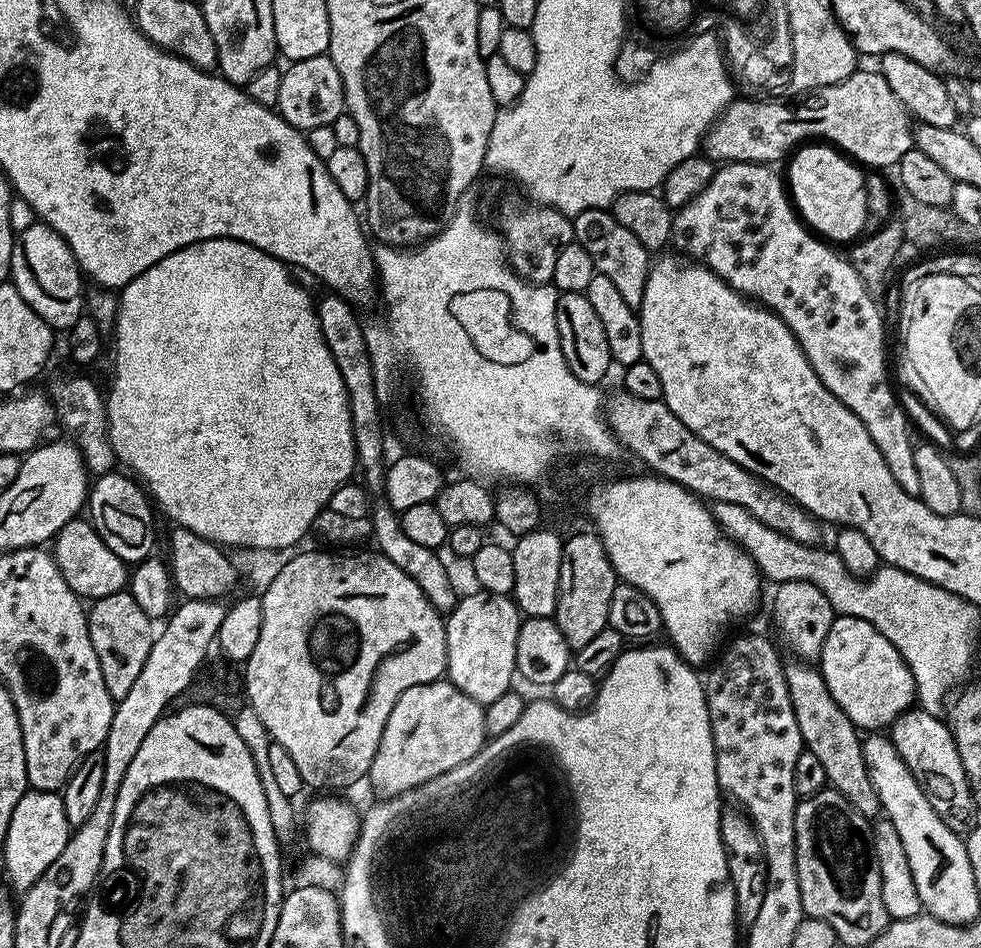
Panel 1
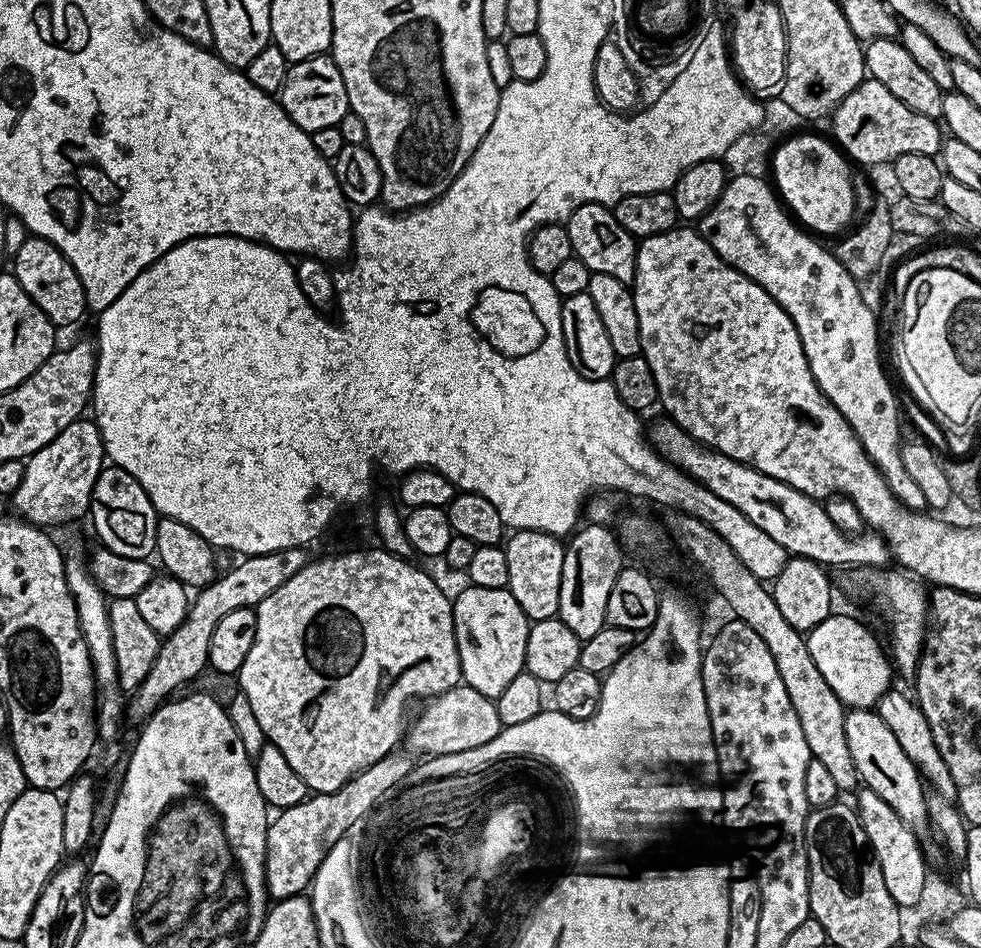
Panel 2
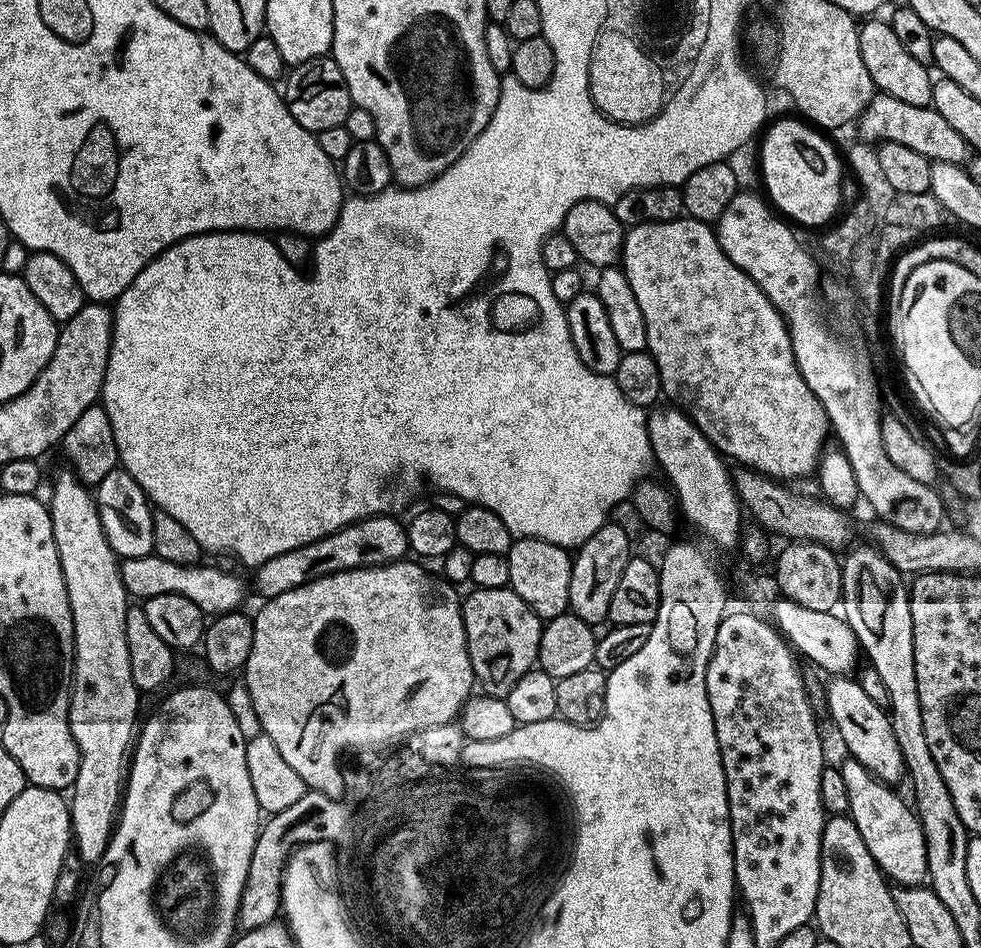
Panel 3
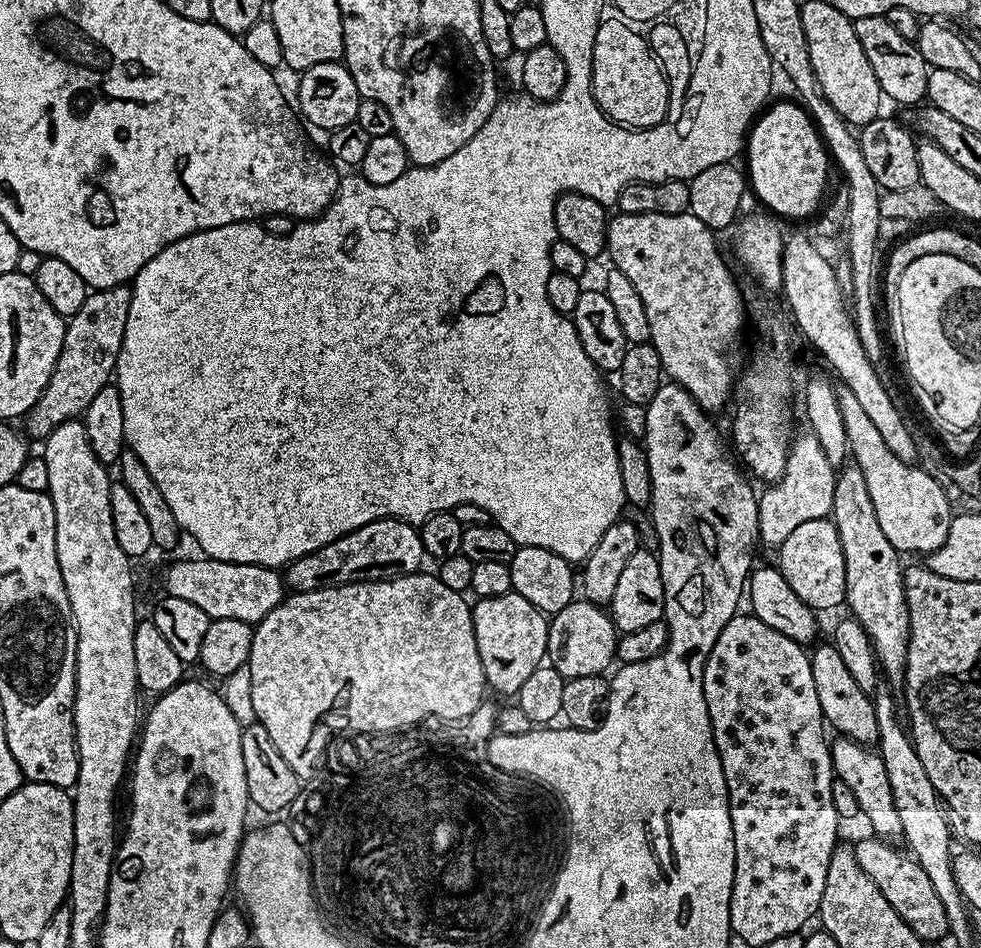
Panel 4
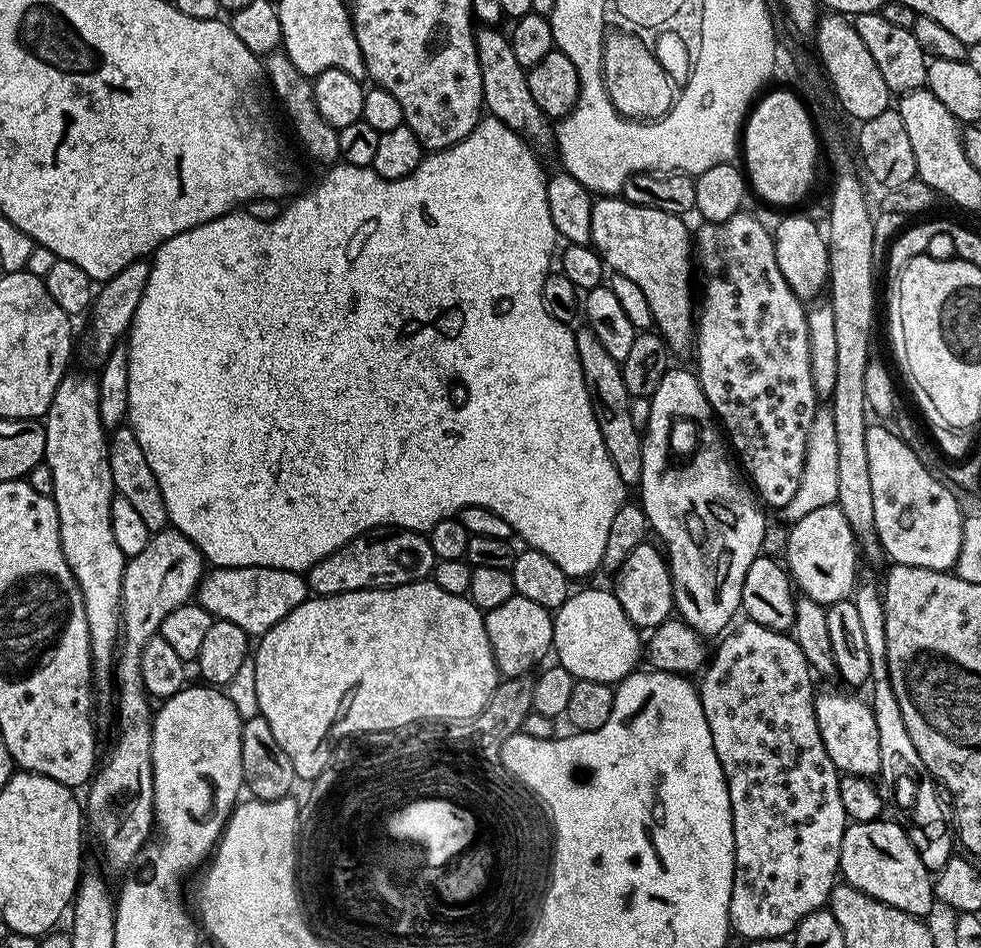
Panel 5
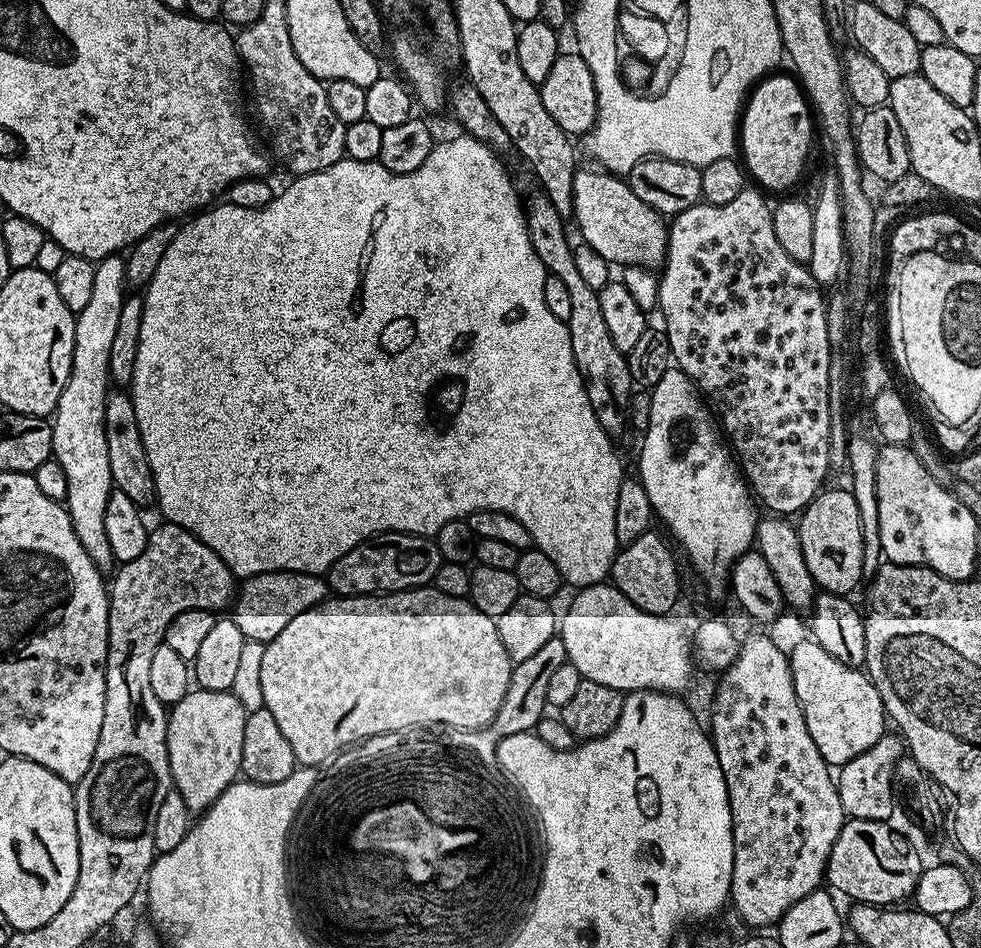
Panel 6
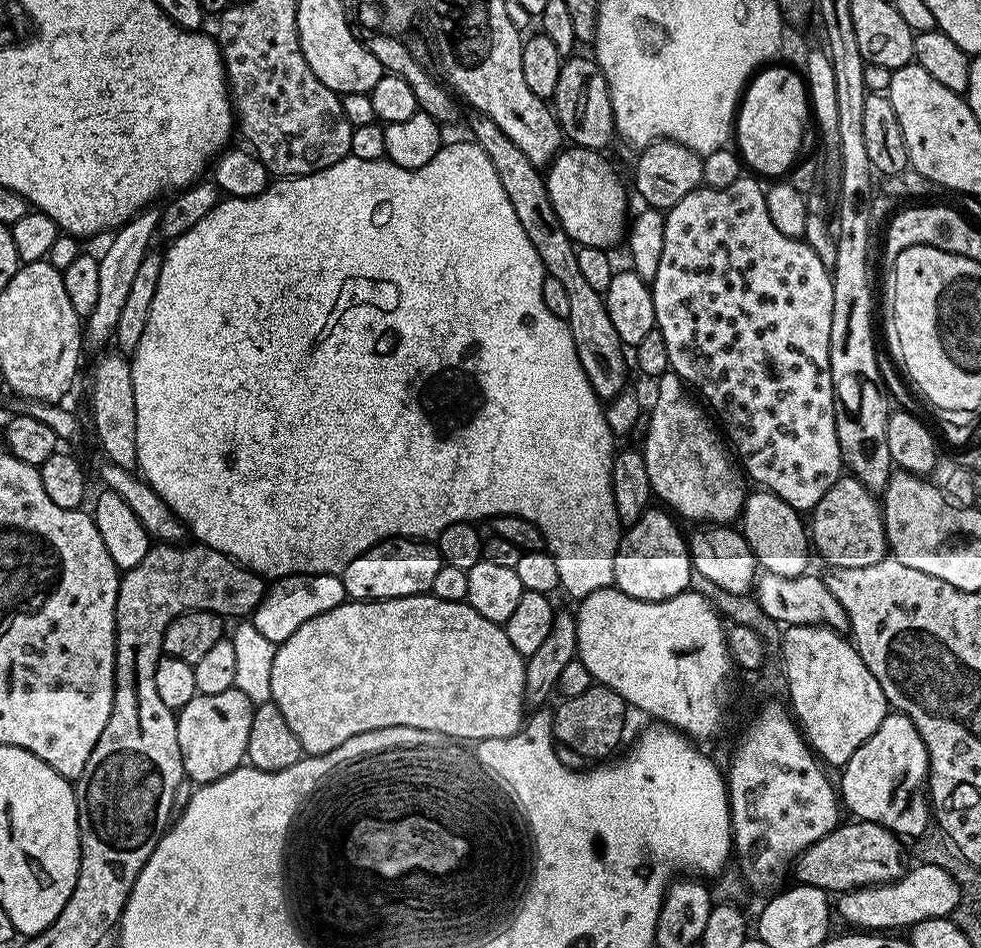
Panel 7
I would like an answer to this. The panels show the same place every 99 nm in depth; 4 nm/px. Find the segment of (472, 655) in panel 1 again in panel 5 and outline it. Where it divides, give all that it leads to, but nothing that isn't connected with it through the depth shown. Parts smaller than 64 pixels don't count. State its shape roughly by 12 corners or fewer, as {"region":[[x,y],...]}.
{"region":[[515,594],[484,612],[496,671],[531,673],[553,613]]}

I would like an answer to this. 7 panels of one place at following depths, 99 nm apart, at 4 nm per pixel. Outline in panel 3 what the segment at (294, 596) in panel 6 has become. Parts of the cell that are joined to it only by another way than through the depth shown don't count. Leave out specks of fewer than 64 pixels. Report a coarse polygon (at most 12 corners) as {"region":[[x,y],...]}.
{"region":[[120,560],[129,597],[182,594],[206,614],[235,612],[244,584],[205,562]]}

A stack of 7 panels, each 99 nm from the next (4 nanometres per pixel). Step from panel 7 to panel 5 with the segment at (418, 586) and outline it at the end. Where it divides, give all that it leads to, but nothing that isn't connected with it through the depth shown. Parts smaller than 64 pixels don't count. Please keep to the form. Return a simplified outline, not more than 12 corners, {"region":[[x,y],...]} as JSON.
{"region":[[373,530],[306,573],[333,596],[431,577],[423,532]]}

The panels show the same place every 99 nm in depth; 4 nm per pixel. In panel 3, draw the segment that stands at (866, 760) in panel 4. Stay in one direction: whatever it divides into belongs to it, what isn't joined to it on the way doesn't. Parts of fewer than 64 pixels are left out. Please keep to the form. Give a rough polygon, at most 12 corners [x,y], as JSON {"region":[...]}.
{"region":[[862,762],[838,767],[866,850],[896,886],[928,879],[913,805]]}

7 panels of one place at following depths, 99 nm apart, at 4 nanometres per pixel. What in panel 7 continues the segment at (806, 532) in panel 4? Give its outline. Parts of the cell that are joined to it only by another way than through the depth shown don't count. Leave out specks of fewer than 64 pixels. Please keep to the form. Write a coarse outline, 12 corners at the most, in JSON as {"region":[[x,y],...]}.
{"region":[[841,475],[811,509],[825,565],[888,552],[881,501]]}

